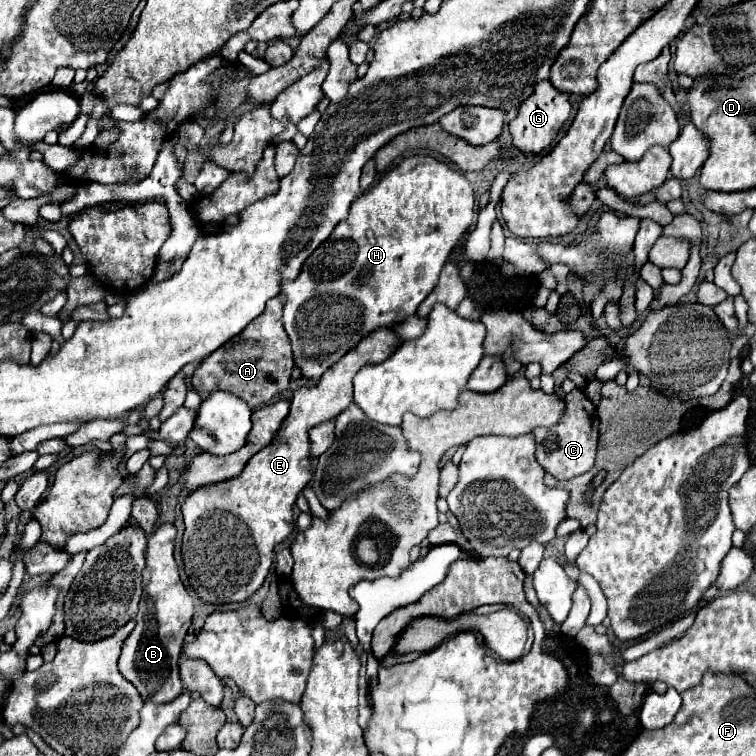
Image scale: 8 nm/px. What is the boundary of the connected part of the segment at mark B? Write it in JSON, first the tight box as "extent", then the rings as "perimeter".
{"extent":[118,523,194,703],"perimeter":[[[162,523],[148,537],[146,567],[142,573],[144,585],[136,627],[132,629],[130,637],[124,639],[124,649],[118,661],[120,673],[140,691],[144,701],[152,703],[168,703],[184,691],[178,677],[178,657],[182,653],[182,643],[192,621],[194,605],[178,575],[174,561],[174,537],[176,527],[172,523]]]}

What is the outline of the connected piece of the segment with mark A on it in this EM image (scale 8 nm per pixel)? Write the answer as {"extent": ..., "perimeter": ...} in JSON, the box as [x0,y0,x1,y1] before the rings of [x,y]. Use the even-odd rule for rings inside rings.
{"extent":[192,297,294,409],"perimeter":[[[272,297],[260,317],[240,333],[240,337],[234,337],[228,341],[228,345],[222,345],[208,357],[208,361],[202,361],[200,367],[192,375],[192,389],[198,393],[214,393],[218,389],[230,391],[236,397],[244,399],[250,409],[258,409],[266,405],[276,393],[288,389],[290,383],[290,371],[294,367],[294,357],[290,349],[290,339],[282,327],[282,305],[284,297]]]}

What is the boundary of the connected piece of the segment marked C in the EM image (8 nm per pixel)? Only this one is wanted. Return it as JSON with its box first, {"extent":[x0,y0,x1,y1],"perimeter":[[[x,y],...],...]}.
{"extent":[534,389,598,479],"perimeter":[[[574,389],[564,399],[564,417],[554,427],[540,427],[534,429],[536,437],[536,459],[546,469],[546,473],[554,475],[556,479],[572,479],[582,475],[594,467],[596,459],[596,445],[598,445],[598,429],[596,429],[596,411],[588,397]]]}

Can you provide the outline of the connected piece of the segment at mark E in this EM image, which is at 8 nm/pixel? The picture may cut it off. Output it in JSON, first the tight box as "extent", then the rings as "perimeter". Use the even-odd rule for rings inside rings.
{"extent":[182,329,400,605],"perimeter":[[[378,329],[366,339],[362,339],[352,351],[348,351],[338,363],[334,363],[316,385],[304,385],[294,391],[290,413],[280,425],[280,433],[272,439],[270,445],[260,449],[244,467],[244,471],[234,477],[214,485],[206,485],[190,493],[182,503],[182,517],[184,517],[184,537],[182,537],[182,561],[184,571],[192,589],[196,591],[198,599],[212,605],[226,605],[226,603],[240,603],[254,595],[274,561],[274,547],[282,543],[294,529],[294,501],[298,493],[308,485],[312,479],[310,473],[310,451],[308,451],[308,431],[324,421],[334,419],[340,411],[344,411],[352,403],[352,379],[354,375],[368,363],[382,363],[386,357],[392,355],[394,347],[398,345],[400,337],[390,333],[388,329]]]}

